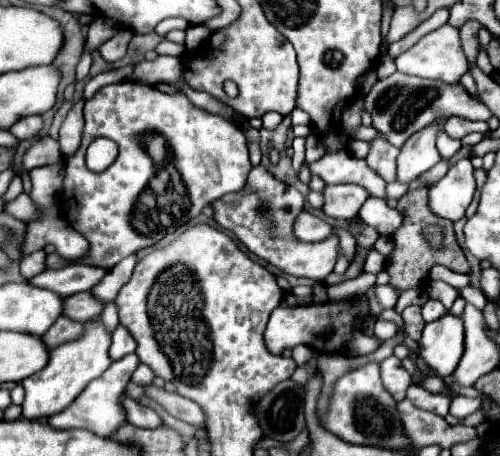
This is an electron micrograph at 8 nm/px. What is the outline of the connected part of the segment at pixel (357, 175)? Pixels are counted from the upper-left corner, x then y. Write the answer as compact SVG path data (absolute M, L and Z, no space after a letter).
M347 149L325 153L319 161L309 163L311 175L321 177L327 185L339 185L339 183L357 183L363 185L369 195L373 197L385 197L385 181L371 171L371 167L357 159Z

